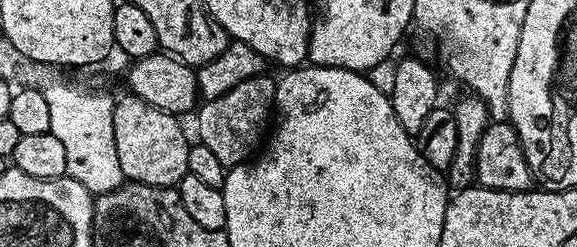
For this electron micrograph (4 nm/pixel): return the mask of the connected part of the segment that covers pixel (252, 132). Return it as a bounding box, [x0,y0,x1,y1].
[195,72,277,168]

